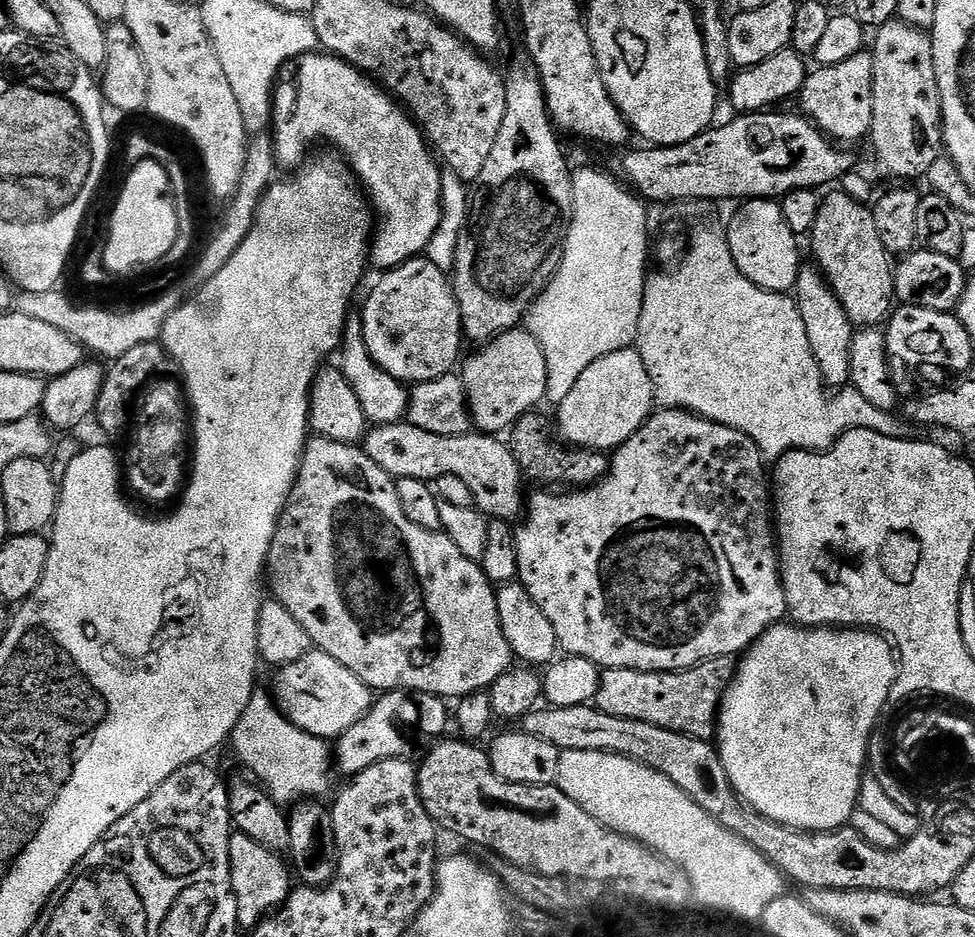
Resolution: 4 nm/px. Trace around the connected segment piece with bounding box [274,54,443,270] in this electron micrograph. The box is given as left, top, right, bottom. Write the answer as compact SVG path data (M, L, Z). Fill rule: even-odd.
M309 54L299 61L298 67L300 69L296 72L296 105L293 106L285 124L275 125L277 165L281 169L288 168L284 170L295 170L305 163L311 144L316 144L319 140L333 144L345 156L340 155L346 161L351 175L358 181L359 187L366 193L366 199L378 221L370 245L371 267L380 268L379 270L397 268L400 264L427 253L430 238L440 225L440 194L443 181L441 167L426 145L424 133L420 131L416 121L381 85L354 65L341 60L339 56Z

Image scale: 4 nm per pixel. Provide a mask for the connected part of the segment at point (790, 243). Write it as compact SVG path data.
M745 200L726 224L728 249L742 274L767 292L791 293L802 267L798 238L786 226L786 214L782 214L776 200Z

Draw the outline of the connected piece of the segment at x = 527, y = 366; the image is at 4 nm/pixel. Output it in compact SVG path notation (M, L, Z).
M517 326L510 332L503 332L495 340L489 340L483 345L481 352L476 352L468 361L465 359L462 379L464 382L464 394L468 411L472 414L473 425L485 434L504 434L521 416L529 415L532 408L548 394L548 363L542 346L538 346L532 333L523 327Z

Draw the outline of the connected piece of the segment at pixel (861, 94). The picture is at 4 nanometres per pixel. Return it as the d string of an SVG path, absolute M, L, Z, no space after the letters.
M867 51L854 54L854 58L846 58L846 62L838 62L829 68L817 67L809 71L804 80L798 97L799 111L833 141L860 140L863 136L865 139L872 131L873 82L874 66Z

